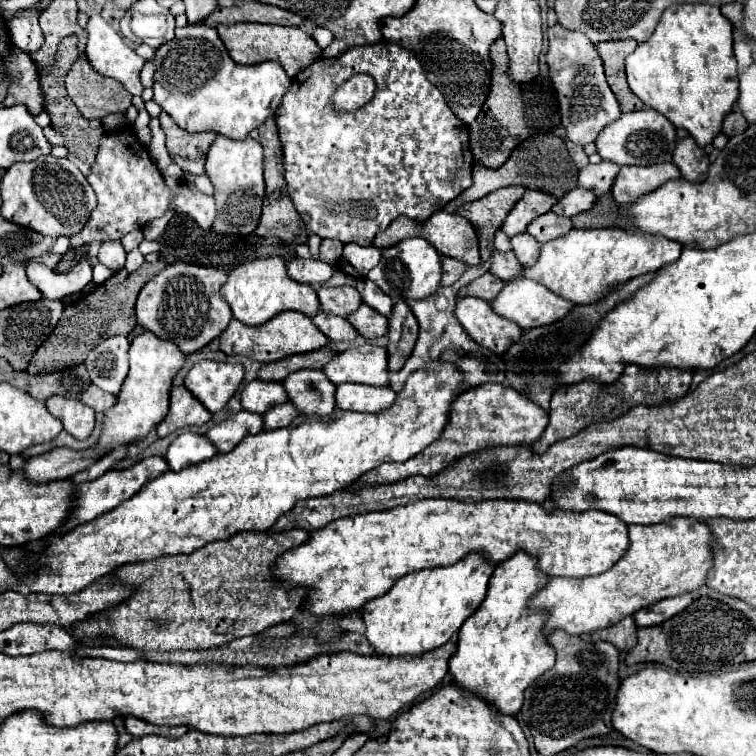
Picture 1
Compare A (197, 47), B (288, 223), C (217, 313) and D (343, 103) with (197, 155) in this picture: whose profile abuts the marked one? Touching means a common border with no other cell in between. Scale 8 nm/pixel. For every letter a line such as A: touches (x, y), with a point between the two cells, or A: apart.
A: touches (183, 128)
B: apart
C: apart
D: apart

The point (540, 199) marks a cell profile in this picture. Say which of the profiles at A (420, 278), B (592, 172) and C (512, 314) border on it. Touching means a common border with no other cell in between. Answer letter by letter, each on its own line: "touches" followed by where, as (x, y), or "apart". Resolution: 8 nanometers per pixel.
A: apart
B: apart
C: apart

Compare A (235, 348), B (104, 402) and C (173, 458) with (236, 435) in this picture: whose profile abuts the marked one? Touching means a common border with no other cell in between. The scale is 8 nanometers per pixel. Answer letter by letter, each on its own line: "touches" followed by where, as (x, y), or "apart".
A: apart
B: apart
C: touches (211, 444)

